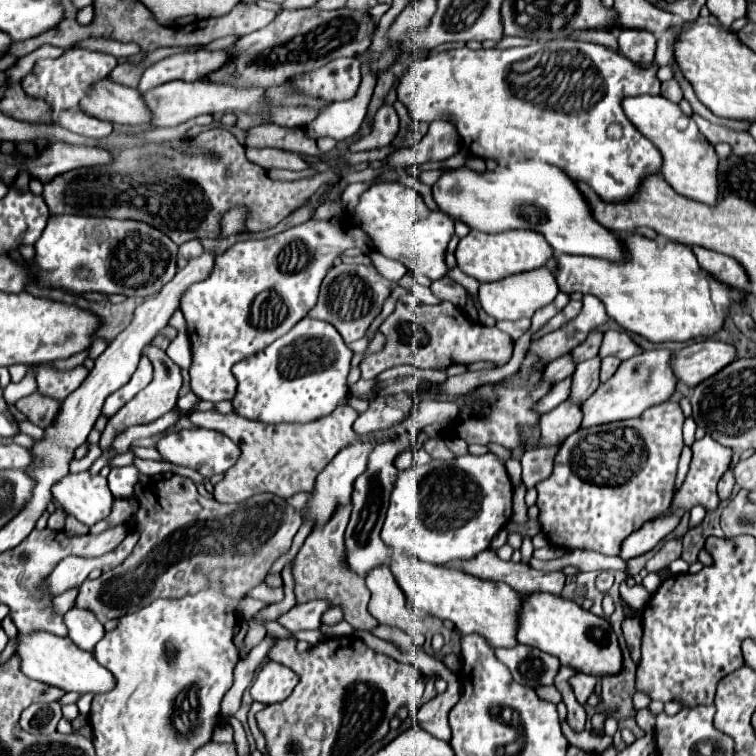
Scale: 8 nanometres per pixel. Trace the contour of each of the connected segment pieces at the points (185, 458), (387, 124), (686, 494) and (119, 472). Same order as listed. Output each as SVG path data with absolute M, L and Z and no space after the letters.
M181 429L177 433L169 433L157 443L157 451L169 463L197 469L203 477L211 477L215 473L227 471L239 457L239 447L223 433L211 429Z
M381 105L381 109L375 113L375 125L373 125L371 135L353 143L349 149L351 151L369 151L369 149L387 147L395 139L397 131L399 131L397 111L393 109L393 105Z
M705 435L701 441L693 443L693 459L691 459L691 467L687 471L687 477L681 485L681 489L675 493L673 497L673 509L683 509L683 511L691 511L695 505L703 505L705 511L715 511L719 507L719 495L717 495L717 483L721 479L721 475L725 473L725 469L729 467L731 461L731 449L719 445L713 437Z
M129 465L129 467L113 467L109 471L109 489L111 493L121 499L121 497L129 497L133 495L135 491L135 485L137 485L137 467L135 465Z

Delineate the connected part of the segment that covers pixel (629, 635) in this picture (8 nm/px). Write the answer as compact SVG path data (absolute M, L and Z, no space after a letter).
M625 619L623 621L623 637L627 641L627 647L631 651L631 657L635 663L639 663L639 645L641 645L641 635L643 635L643 629L641 629L641 621L639 619Z

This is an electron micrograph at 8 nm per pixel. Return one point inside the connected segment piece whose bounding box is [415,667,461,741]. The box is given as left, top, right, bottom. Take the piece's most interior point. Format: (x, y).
(432, 717)

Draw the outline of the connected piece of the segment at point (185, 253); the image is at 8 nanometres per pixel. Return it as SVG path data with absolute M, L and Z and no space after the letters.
M193 239L193 241L189 241L189 243L179 245L179 255L181 255L181 257L185 257L185 259L197 257L197 255L201 255L201 251L203 251L203 245L201 245L197 239Z

